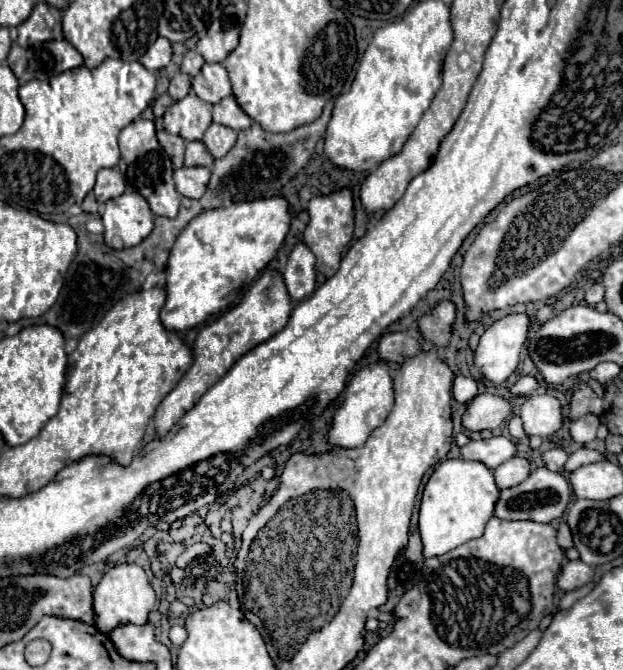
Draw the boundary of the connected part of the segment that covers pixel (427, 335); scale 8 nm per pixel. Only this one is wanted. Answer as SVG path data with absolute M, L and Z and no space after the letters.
M441 302L431 314L419 318L419 326L425 342L433 346L447 346L451 324L455 320L455 306L451 302Z

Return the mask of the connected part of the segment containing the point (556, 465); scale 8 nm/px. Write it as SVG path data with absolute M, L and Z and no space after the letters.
M553 448L553 450L547 450L543 454L545 466L551 468L553 472L563 472L563 466L565 466L567 458L569 458L569 454L565 450L561 450L561 448Z

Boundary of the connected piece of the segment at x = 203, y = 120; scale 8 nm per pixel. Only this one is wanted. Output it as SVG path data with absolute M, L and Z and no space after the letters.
M189 92L183 100L173 102L165 116L163 126L169 134L177 134L183 140L201 140L203 132L211 124L211 106Z

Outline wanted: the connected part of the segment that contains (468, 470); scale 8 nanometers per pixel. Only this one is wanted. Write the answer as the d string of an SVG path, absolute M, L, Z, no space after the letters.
M443 460L431 474L419 508L419 532L423 540L425 558L441 556L473 538L479 538L485 524L493 516L499 500L499 488L493 478L493 470L475 460Z

